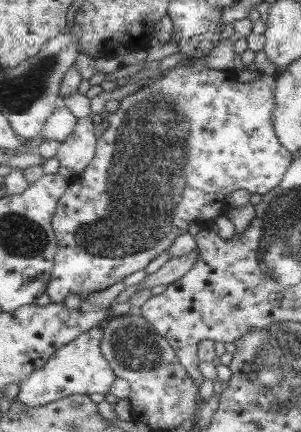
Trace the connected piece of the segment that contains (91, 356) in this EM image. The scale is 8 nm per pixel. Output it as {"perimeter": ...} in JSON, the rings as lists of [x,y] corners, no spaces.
{"perimeter":[[[103,325],[87,330],[69,345],[62,346],[50,358],[42,369],[36,370],[23,381],[16,400],[24,403],[24,408],[44,406],[46,403],[72,394],[102,394],[107,395],[113,389],[117,376],[108,360],[101,352],[101,341],[104,338]]]}

